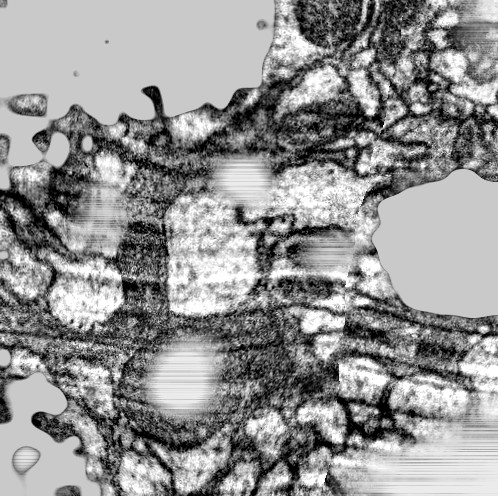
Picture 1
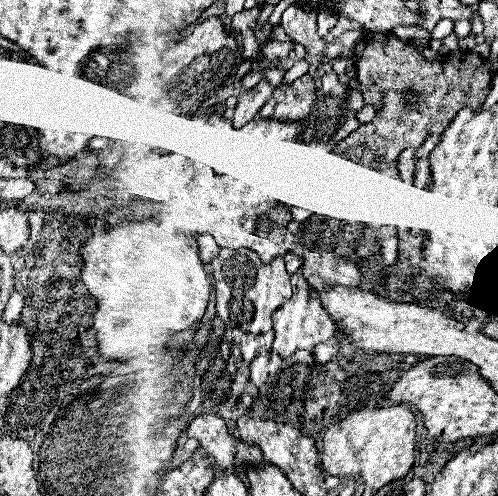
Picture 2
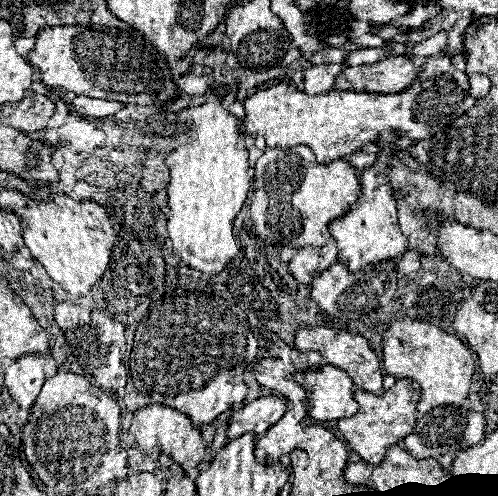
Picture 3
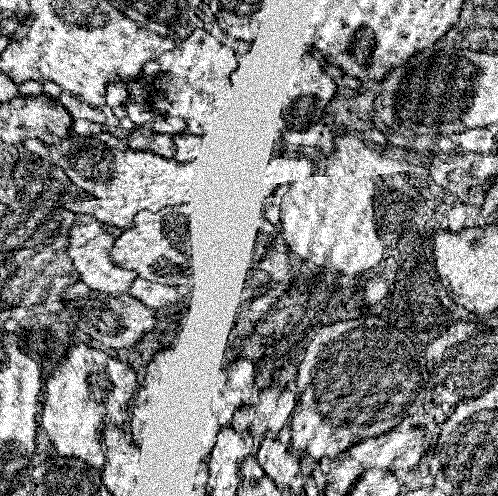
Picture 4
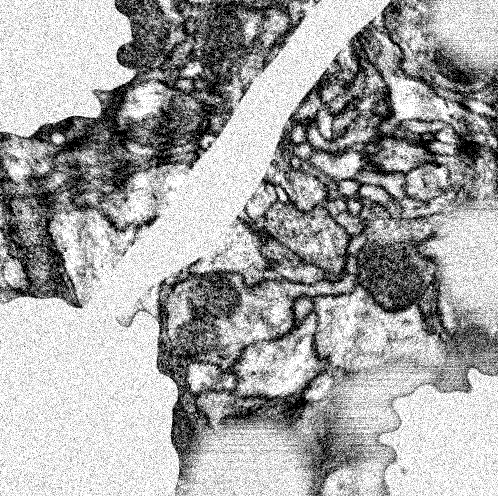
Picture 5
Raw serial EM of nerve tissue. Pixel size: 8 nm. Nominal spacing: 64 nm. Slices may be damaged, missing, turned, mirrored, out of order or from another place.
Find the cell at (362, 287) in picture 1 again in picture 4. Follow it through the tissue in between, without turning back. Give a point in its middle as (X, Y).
(88, 245)

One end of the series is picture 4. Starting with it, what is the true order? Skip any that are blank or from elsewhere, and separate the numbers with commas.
4, 3, 2, 1, 5

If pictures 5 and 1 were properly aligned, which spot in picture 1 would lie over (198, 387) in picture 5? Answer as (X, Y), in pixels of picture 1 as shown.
(304, 329)

